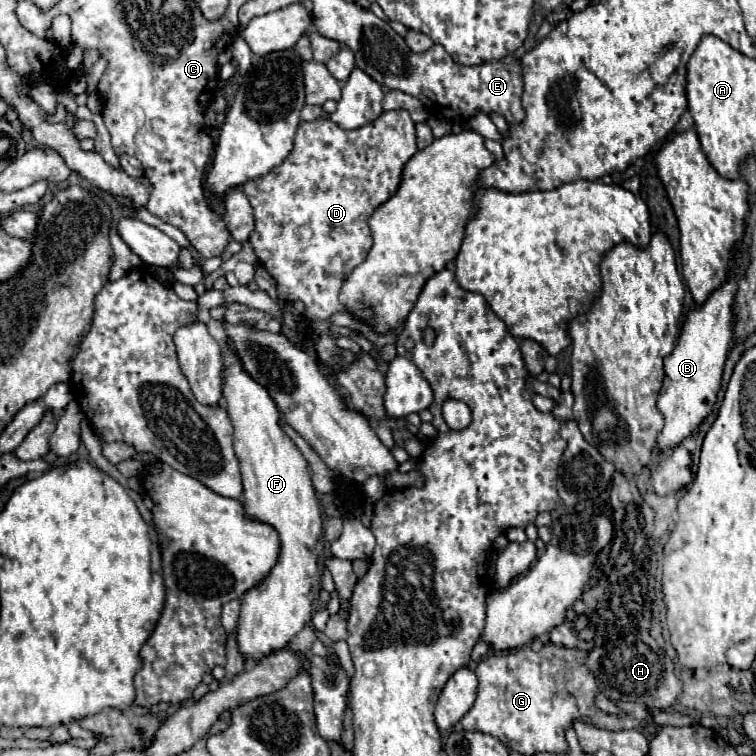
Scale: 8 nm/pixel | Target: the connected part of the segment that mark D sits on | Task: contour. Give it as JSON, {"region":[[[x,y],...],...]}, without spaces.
{"region":[[[404,109],[384,111],[376,121],[352,131],[338,127],[330,119],[316,119],[312,123],[302,121],[294,139],[294,149],[280,163],[280,167],[274,167],[268,175],[250,179],[242,185],[242,191],[248,195],[256,217],[256,229],[250,237],[254,253],[258,255],[260,265],[274,277],[278,297],[284,303],[300,299],[306,305],[306,337],[314,341],[318,363],[326,377],[330,377],[330,369],[336,367],[332,357],[342,353],[342,349],[336,347],[336,339],[328,335],[330,315],[336,311],[346,311],[338,301],[338,291],[352,269],[364,261],[372,247],[372,233],[368,227],[370,215],[398,189],[402,167],[416,151],[414,121]]]}

